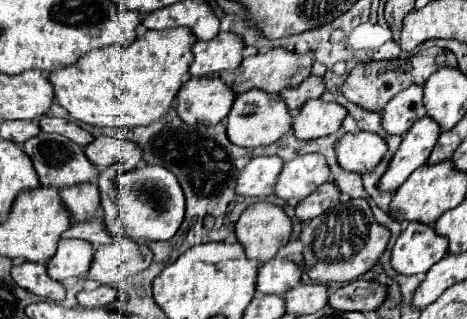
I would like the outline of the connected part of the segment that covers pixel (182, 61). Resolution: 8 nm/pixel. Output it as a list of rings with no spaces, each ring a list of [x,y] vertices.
[[[178,26],[174,30],[146,30],[126,48],[116,44],[86,52],[76,64],[50,74],[54,98],[72,118],[90,126],[148,126],[162,118],[176,100],[192,64],[194,42],[190,28]]]

